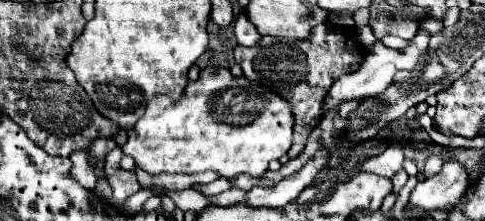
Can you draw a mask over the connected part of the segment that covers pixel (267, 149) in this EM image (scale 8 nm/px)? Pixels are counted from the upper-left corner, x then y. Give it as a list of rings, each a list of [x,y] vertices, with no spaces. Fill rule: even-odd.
[[[224,66],[204,68],[200,70],[200,78],[196,82],[188,82],[188,86],[184,88],[178,100],[172,100],[170,96],[164,94],[152,98],[144,116],[140,118],[140,122],[136,122],[136,128],[128,134],[128,142],[122,146],[122,152],[132,156],[136,160],[136,166],[150,174],[160,174],[160,172],[194,174],[194,172],[216,170],[220,176],[228,180],[242,172],[260,178],[268,170],[270,160],[278,160],[290,150],[292,128],[294,128],[292,106],[282,96],[244,76],[236,80],[230,74],[230,70]],[[224,90],[232,92],[230,110],[216,110],[218,104],[214,104],[212,98],[216,98]]]

